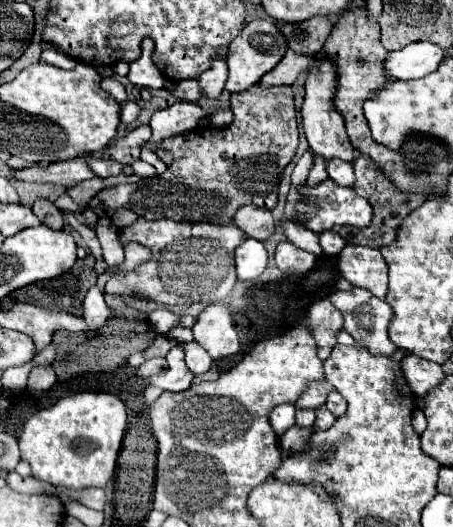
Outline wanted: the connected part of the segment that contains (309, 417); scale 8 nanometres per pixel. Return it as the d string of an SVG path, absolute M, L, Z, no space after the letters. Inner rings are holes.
M305 408L305 410L297 410L297 424L303 426L303 428L313 428L315 424L315 410L311 408Z

